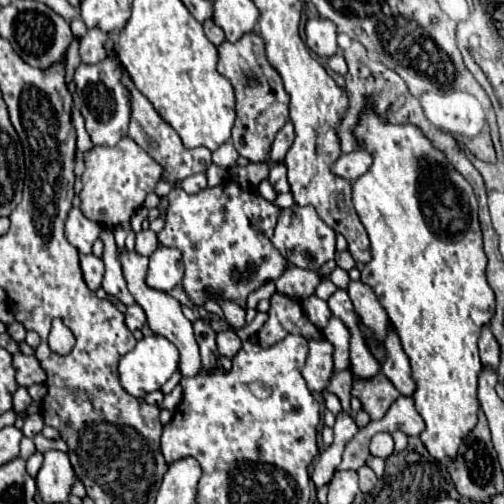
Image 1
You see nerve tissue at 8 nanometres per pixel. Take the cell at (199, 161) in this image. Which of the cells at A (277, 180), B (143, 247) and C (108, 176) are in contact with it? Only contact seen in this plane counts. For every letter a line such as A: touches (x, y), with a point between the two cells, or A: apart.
A: apart
B: apart
C: touches (148, 155)

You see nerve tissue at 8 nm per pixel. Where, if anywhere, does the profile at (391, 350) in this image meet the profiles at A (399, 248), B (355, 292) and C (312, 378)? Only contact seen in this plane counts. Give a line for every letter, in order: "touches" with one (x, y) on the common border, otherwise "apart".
A: touches (408, 359)
B: touches (383, 343)
C: apart

